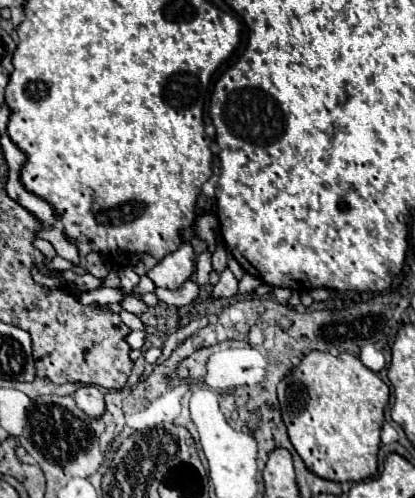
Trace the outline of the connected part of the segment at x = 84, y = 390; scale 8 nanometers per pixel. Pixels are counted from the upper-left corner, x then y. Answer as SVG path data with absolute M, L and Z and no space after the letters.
M79 386L79 390L73 394L73 400L83 412L91 414L93 418L99 418L99 414L105 410L103 392L97 386Z

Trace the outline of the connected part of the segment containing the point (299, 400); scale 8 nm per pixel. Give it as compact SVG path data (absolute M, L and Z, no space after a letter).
M309 352L277 384L277 396L289 440L307 470L333 482L359 482L377 472L379 432L389 388L357 356Z

